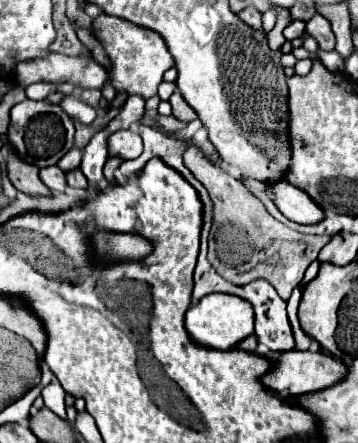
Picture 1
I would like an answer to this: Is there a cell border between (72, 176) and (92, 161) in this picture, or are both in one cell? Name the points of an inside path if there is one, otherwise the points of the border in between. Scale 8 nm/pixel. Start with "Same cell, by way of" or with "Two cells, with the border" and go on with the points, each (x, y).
Two cells, with the border (79, 168), (87, 178), (89, 189)

